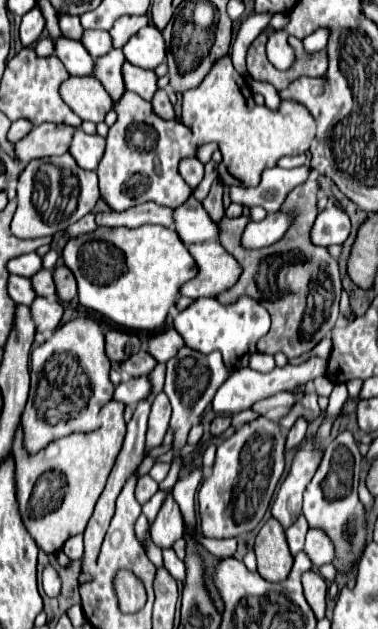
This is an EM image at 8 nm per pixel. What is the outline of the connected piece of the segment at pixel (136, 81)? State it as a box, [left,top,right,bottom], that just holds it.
[122,65,158,101]

